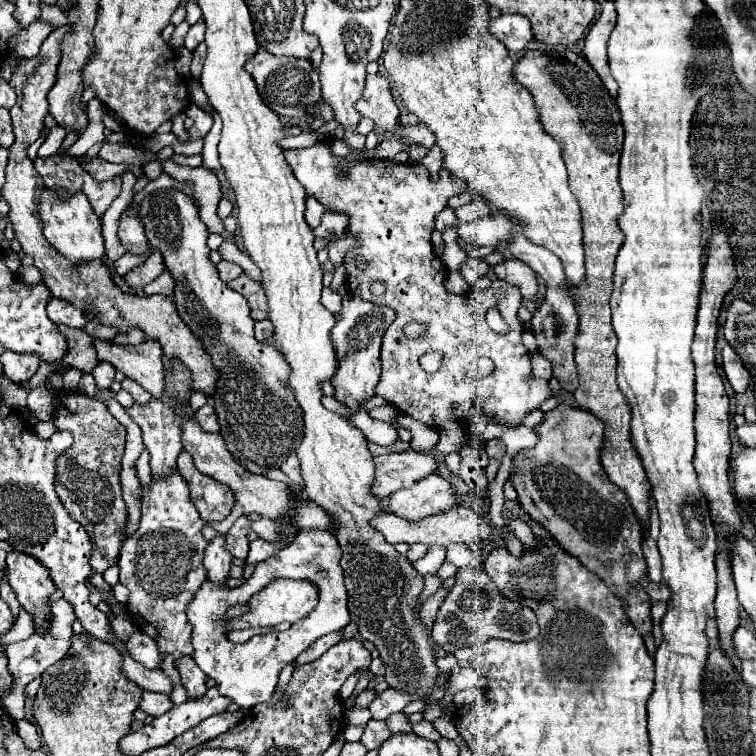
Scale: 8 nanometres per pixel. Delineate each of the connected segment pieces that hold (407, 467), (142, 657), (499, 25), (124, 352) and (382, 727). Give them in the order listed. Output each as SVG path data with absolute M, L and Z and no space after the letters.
M403 451L403 453L389 453L373 458L375 467L375 485L373 493L377 499L391 495L401 487L409 487L415 481L427 477L435 471L435 459L427 453L417 451Z
M135 631L131 635L131 639L127 641L127 649L129 653L135 657L135 661L139 661L141 665L145 665L147 669L159 669L161 667L161 653L159 647L155 645L155 641L143 633L143 631Z
M499 15L497 19L491 19L489 31L499 37L499 41L509 49L509 51L523 51L529 41L533 39L531 23L523 15Z
M93 339L97 359L111 363L117 371L139 381L153 397L163 393L163 363L157 341L145 341L141 345L115 345L109 339Z
M371 719L365 729L363 729L363 737L361 737L361 743L367 747L367 749L379 749L381 743L391 735L391 731L387 729L385 721L377 721L377 719Z

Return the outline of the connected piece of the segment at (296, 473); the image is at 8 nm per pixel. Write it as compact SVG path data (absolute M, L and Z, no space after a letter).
M291 453L291 455L283 461L281 471L283 471L285 475L289 475L289 479L291 479L293 483L303 485L303 477L301 477L301 471L299 471L299 459L297 459L295 453Z

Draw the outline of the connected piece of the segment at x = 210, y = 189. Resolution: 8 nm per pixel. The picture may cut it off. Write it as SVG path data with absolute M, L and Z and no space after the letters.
M165 159L163 161L163 171L167 175L171 175L173 179L177 181L189 181L195 185L195 199L197 199L197 207L199 207L199 215L201 215L201 221L207 225L207 229L211 233L219 233L223 235L225 239L231 239L235 241L225 229L223 229L223 221L217 217L217 203L219 199L223 197L221 195L221 189L219 189L219 179L215 173L211 173L209 169L205 167L197 167L197 169L191 169L191 167L181 167L181 165L175 165L173 161Z

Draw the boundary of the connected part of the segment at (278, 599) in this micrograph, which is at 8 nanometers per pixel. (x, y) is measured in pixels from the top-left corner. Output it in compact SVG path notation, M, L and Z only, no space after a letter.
M277 579L271 581L271 585L263 587L263 591L255 593L251 601L247 603L249 611L235 617L227 619L227 631L237 631L237 629L269 629L279 623L295 623L301 621L301 617L307 617L311 609L315 609L319 599L319 589L311 581L295 581L295 579Z

